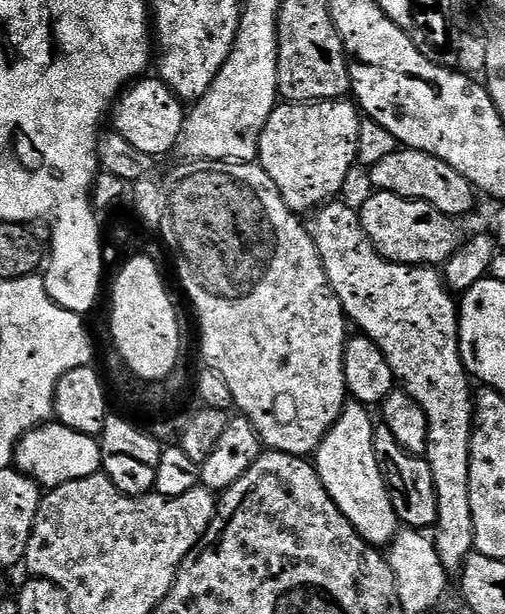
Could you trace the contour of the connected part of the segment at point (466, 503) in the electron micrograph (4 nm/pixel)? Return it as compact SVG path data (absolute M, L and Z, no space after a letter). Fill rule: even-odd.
M335 199L326 202L325 205L313 210L309 214L305 227L310 233L312 243L316 243L316 251L322 260L322 266L326 272L328 283L332 287L332 291L340 299L343 311L346 312L347 318L351 322L354 321L359 325L361 332L368 338L372 339L372 343L376 343L376 347L380 347L380 351L384 351L384 359L388 359L388 367L392 367L394 372L394 380L401 388L406 390L408 395L412 395L412 399L416 399L416 403L420 403L420 407L424 407L424 415L428 415L428 447L426 448L425 459L428 467L432 471L432 479L436 487L436 511L438 518L432 530L432 540L436 551L440 555L440 563L446 568L447 574L454 575L462 568L462 564L471 553L475 552L474 548L474 528L472 527L472 503L468 495L468 471L470 470L470 432L474 425L474 398L475 390L470 390L472 386L472 378L466 372L462 356L460 355L460 347L458 346L458 310L459 302L456 300L455 294L446 288L443 280L443 274L437 268L427 267L425 265L394 265L391 261L385 261L374 249L373 243L368 239L368 235L362 226L362 219L357 208L354 209L350 205L345 205L342 199Z

